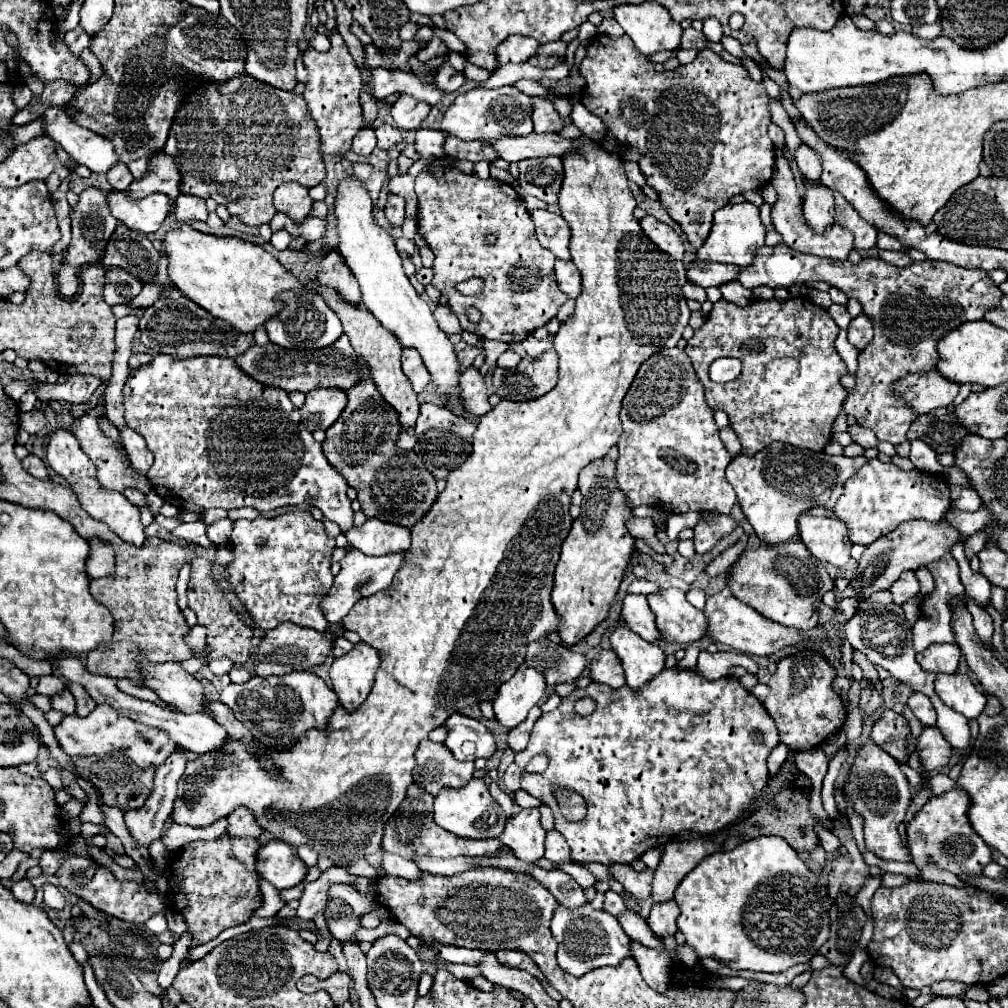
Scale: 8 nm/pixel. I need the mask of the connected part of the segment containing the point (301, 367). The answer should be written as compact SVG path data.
M340 335L332 345L324 347L324 349L308 349L308 351L284 349L274 343L266 343L264 347L252 345L246 353L238 355L234 361L236 361L238 369L242 373L246 373L248 377L252 377L254 381L268 385L268 387L282 389L286 393L292 393L292 391L308 393L316 387L350 389L356 381L360 381L360 377L370 375L368 365L364 365L364 361L360 361L360 357L356 357L356 351L352 349L348 337L344 337L344 335Z

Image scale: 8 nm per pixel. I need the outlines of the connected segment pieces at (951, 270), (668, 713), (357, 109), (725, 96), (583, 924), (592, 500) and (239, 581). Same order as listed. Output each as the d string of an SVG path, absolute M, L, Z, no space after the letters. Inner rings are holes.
M764 245L756 255L754 265L740 267L736 281L748 289L760 285L776 289L806 281L826 281L860 301L864 315L874 323L874 339L858 353L856 385L848 391L842 407L848 415L856 417L858 425L872 429L880 441L892 445L906 441L906 431L916 419L916 413L890 391L892 381L906 377L908 373L936 369L940 359L936 351L938 339L966 321L982 319L1002 297L1000 289L982 269L956 267L946 261L914 261L908 267L892 267L874 257L864 257L860 265L852 265L850 261L804 255L786 245Z
M674 667L664 669L640 689L630 689L628 685L612 689L602 683L590 683L586 689L576 687L572 695L562 699L556 711L544 713L536 721L528 747L516 753L514 761L524 769L538 753L550 757L544 773L522 773L522 789L554 811L556 831L568 841L574 861L630 865L644 851L662 847L668 843L668 837L680 831L712 835L740 819L756 793L768 783L766 757L776 745L776 725L772 725L764 705L736 677L708 681L696 671ZM584 695L596 701L596 711L588 717L574 713L574 703ZM554 785L574 789L584 797L588 813L582 821L564 819L554 799Z
M330 33L330 43L332 47L328 53L318 53L314 49L302 53L302 63L308 69L308 81L302 97L306 99L310 117L318 127L320 151L326 155L344 155L350 149L352 137L364 127L360 104L364 73L352 61L352 55L338 33Z
M596 35L596 37L590 41L588 53L586 53L586 57L584 57L582 65L580 65L580 75L586 79L586 87L584 87L582 97L580 97L582 105L584 105L590 113L594 113L596 117L602 119L602 123L606 125L606 131L612 133L616 141L620 141L620 143L624 143L624 145L630 145L632 149L636 149L636 151L640 153L638 165L640 165L640 171L642 171L646 183L648 183L652 189L656 189L660 203L664 205L664 209L668 211L668 215L682 227L688 243L690 243L694 249L700 249L702 243L704 243L704 239L708 237L708 233L710 233L710 229L712 229L712 215L714 215L716 209L724 207L730 197L734 197L734 195L738 195L738 193L746 193L746 191L750 191L750 189L762 189L762 187L770 181L772 169L774 169L774 159L776 159L774 145L772 145L772 141L770 141L770 137L768 137L768 125L770 125L770 107L768 107L768 105L770 105L770 97L768 97L764 85L752 81L750 75L748 75L748 71L746 71L742 65L738 65L738 63L728 63L728 61L724 61L720 55L712 53L710 49L704 49L704 51L700 51L700 55L698 55L692 63L680 65L676 71L658 73L658 71L654 71L652 63L650 63L642 53L638 53L638 49L632 45L632 39L630 39L628 35L622 35L622 37L618 37L618 39L612 39L612 37L608 37L608 35Z
M584 903L574 909L558 905L550 929L554 939L558 941L558 953L556 953L558 965L562 971L566 971L572 977L582 977L596 967L620 965L624 957L630 957L628 953L630 937L624 933L616 917L602 909L594 909L590 903Z
M612 447L602 459L592 461L580 473L578 489L582 493L582 515L574 519L572 529L562 543L560 561L554 571L552 605L560 615L558 635L564 647L576 645L596 629L606 617L610 603L616 597L622 575L634 551L634 537L624 529L624 521L632 511L624 505L624 495L616 489L616 457L618 449Z
M290 511L274 519L266 517L258 517L254 521L240 519L234 523L230 545L234 547L234 561L226 567L226 579L234 595L246 605L248 613L252 615L252 619L260 629L270 631L284 621L296 623L300 627L312 627L316 631L328 629L328 621L324 621L324 613L320 613L320 597L324 597L324 593L332 587L334 581L330 565L336 543L326 535L322 521L316 521L310 515L310 511ZM258 539L266 539L266 543L258 545Z

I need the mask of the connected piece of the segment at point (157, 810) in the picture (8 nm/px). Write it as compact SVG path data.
M180 753L168 757L168 761L160 769L156 769L152 795L146 799L146 803L140 809L124 813L126 827L130 829L130 835L138 843L150 845L150 841L160 839L164 831L164 823L172 813L176 787L180 777L184 775L186 763L188 759Z

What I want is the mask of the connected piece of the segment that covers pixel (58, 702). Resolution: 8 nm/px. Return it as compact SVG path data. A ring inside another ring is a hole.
M68 689L52 695L50 703L52 703L52 709L58 709L58 711L62 711L66 715L76 713L76 701L74 701L74 697L72 697L72 693Z

